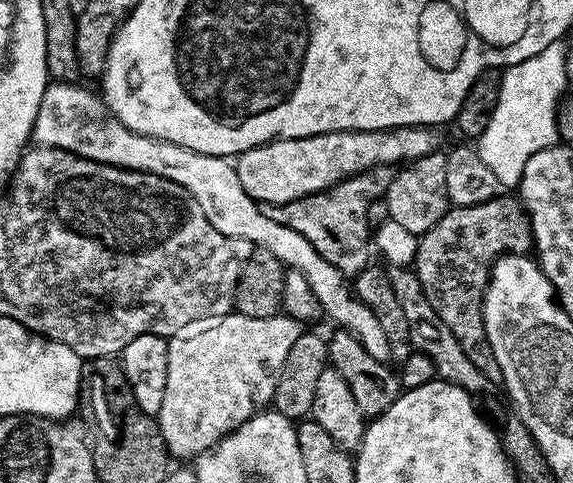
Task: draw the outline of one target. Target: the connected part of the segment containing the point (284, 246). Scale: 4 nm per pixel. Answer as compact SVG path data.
M49 82L32 130L32 139L39 146L66 149L83 159L124 167L128 171L154 173L174 181L191 202L193 199L200 206L199 214L211 230L250 241L253 248L261 247L274 253L274 257L278 257L285 268L302 273L310 289L314 289L314 297L318 297L321 312L329 315L339 330L350 332L358 345L362 345L362 349L374 357L374 361L393 362L388 335L371 309L354 292L349 276L334 269L334 265L330 265L330 261L326 261L326 257L322 257L322 253L318 253L318 249L314 249L314 245L310 245L302 233L286 225L278 225L278 221L270 221L270 217L262 213L260 204L248 196L246 189L242 189L235 166L227 158L198 153L170 141L134 133L112 115L97 92L95 95L80 86L79 82Z

